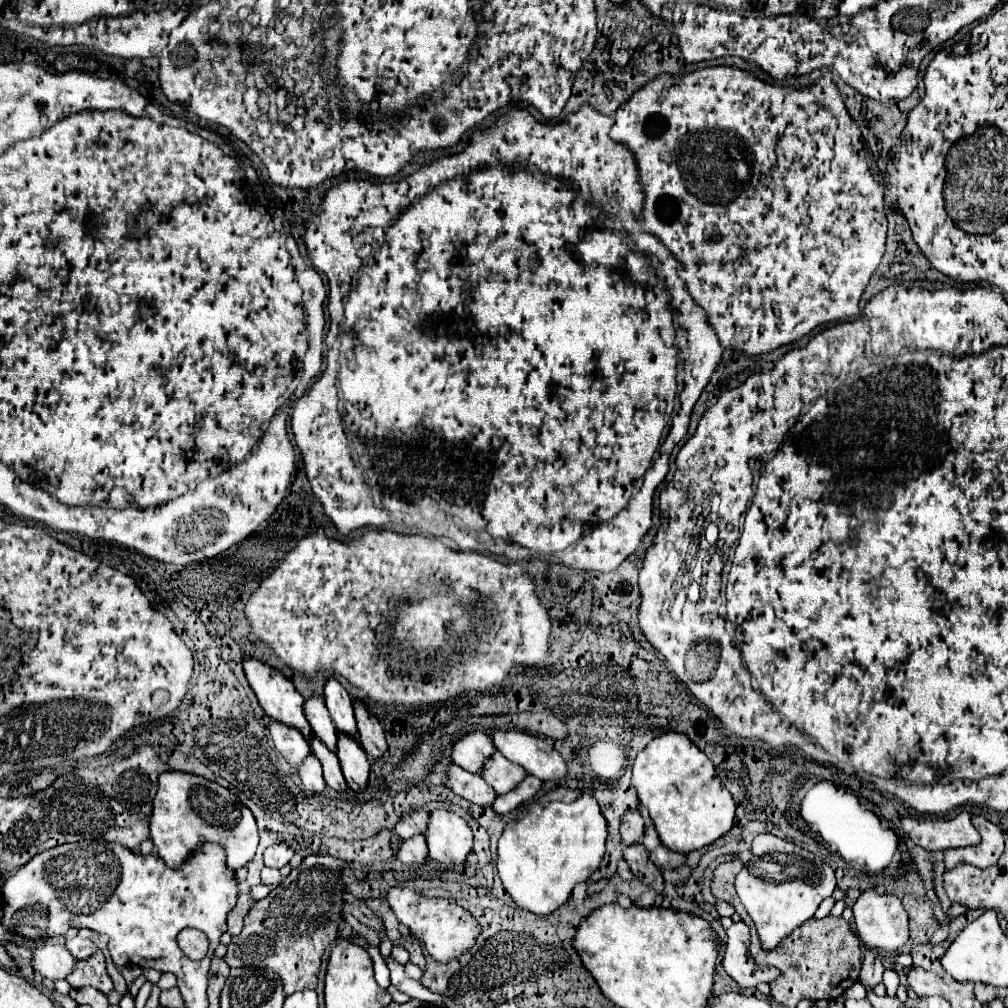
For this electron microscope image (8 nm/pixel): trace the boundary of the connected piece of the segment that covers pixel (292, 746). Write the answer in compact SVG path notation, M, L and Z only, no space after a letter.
M274 719L270 721L268 729L270 729L270 737L272 737L276 749L296 769L296 763L300 763L300 759L304 759L304 755L310 753L308 743L304 741L304 735L296 727L274 721Z

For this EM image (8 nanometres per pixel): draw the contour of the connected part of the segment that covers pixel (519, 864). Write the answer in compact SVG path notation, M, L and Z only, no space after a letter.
M566 787L552 789L544 797L526 805L522 811L524 813L520 817L506 823L504 833L498 839L498 875L518 907L536 915L548 915L570 897L578 881L588 881L598 869L606 851L606 819L602 817L596 799L588 791Z

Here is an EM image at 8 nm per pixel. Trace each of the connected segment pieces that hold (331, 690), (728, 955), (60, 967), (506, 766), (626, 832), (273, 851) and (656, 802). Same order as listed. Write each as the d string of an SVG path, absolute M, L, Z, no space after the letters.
M328 677L324 683L322 695L326 701L328 713L336 723L336 729L348 735L356 735L356 719L352 713L352 697L348 695L348 691L334 677Z
M744 921L732 923L732 927L726 929L726 937L728 939L722 957L722 967L740 987L756 987L762 981L770 983L778 977L778 971L774 967L762 967L752 959L748 951L750 933Z
M44 943L32 951L32 969L46 979L66 979L74 967L70 951L62 943Z
M492 753L484 761L484 767L480 771L480 777L496 793L512 791L512 787L516 787L516 783L520 783L520 779L524 779L524 775L526 775L526 771L522 767L516 767L516 763L508 763L508 759L504 759L500 753Z
M640 807L634 811L624 813L622 823L620 823L620 835L622 835L622 843L638 843L644 837L644 819L640 813Z
M276 843L276 845L272 845L272 847L268 847L268 849L264 851L264 865L266 865L266 867L282 869L284 865L290 863L292 855L294 855L294 851L292 851L288 845Z
M666 733L660 737L654 737L634 759L632 765L632 785L638 791L638 799L648 807L650 819L654 821L654 827L660 835L660 841L670 847L676 853L690 853L696 849L702 849L710 843L714 843L718 837L728 833L734 825L734 811L736 803L730 795L730 791L724 787L720 777L716 775L716 769L712 761L682 733Z

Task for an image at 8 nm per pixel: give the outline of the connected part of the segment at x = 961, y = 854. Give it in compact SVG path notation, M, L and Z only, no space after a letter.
M972 815L972 825L980 833L980 843L960 849L944 851L946 869L956 867L956 863L970 863L974 867L990 867L1004 851L1004 833L982 815Z

